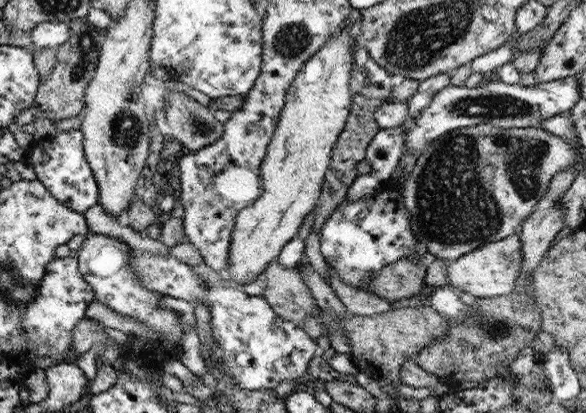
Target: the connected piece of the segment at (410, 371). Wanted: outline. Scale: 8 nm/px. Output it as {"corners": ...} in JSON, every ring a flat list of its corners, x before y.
{"corners":[[417,358,407,359,401,365,400,381,413,388,433,388,437,397,456,390,456,386,453,384,449,384,421,368,417,363]]}

